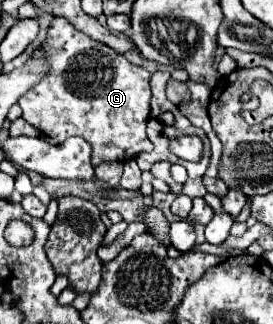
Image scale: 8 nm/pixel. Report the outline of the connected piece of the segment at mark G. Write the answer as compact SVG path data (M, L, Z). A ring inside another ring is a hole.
M53 18L49 36L47 36L47 58L51 64L51 72L45 80L33 86L27 94L19 98L19 106L23 108L23 120L35 126L49 138L55 138L59 144L69 136L79 134L93 146L93 166L101 162L125 162L133 160L137 154L153 148L147 138L147 120L151 116L151 88L149 88L149 72L143 66L131 64L123 54L91 40L87 34L75 30L67 20Z

